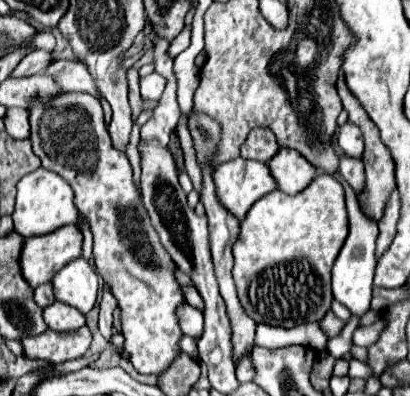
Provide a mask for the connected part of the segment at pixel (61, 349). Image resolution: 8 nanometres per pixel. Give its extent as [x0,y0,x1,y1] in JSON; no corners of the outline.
[18,326,92,364]

